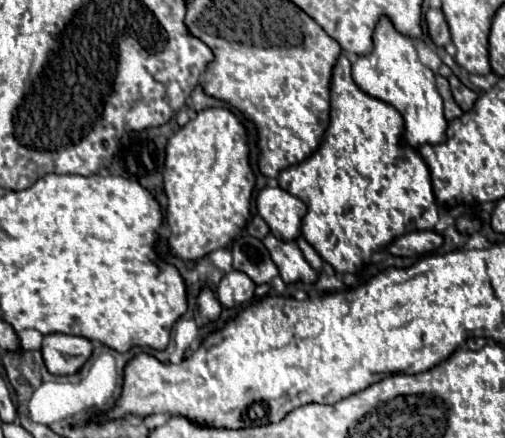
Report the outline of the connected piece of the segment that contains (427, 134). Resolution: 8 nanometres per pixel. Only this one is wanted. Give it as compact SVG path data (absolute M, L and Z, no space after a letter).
M382 17L378 21L378 27L374 31L374 51L370 55L360 55L354 59L352 77L364 93L398 109L404 119L402 145L418 151L418 147L422 147L424 143L442 143L446 139L448 123L444 119L442 97L436 89L434 73L420 63L412 39L398 33L388 17Z

